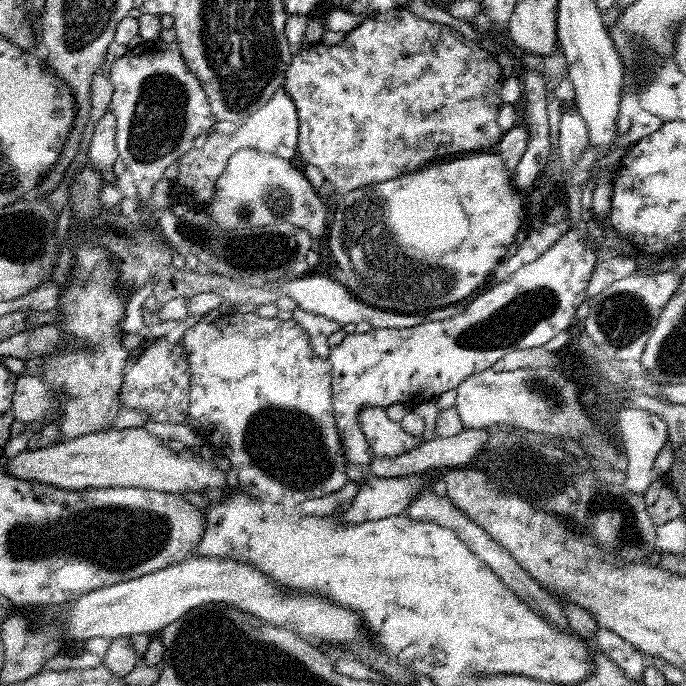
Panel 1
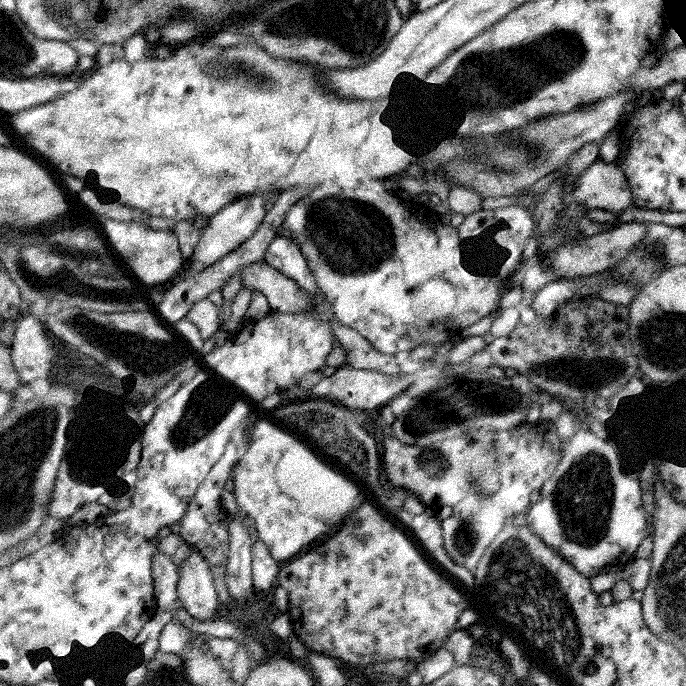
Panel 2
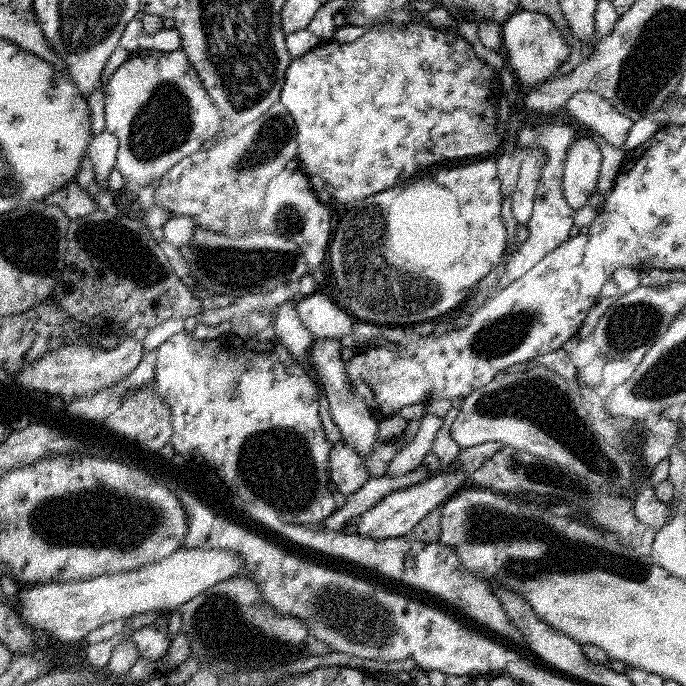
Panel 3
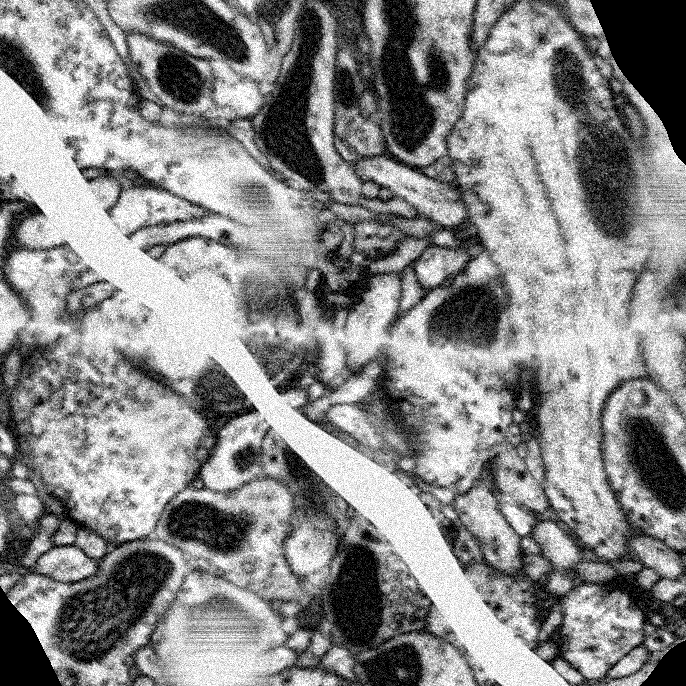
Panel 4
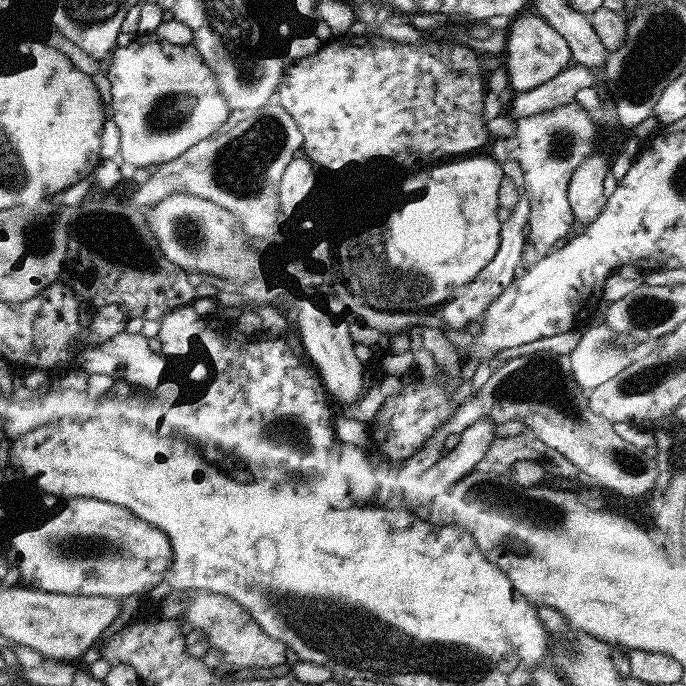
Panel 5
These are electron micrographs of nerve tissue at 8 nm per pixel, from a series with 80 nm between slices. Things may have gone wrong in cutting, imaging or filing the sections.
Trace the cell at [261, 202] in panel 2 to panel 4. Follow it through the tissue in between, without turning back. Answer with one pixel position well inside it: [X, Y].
[436, 201]

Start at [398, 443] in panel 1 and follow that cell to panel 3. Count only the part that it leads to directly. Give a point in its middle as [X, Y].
[360, 426]

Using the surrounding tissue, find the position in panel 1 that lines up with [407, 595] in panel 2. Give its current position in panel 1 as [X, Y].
[390, 76]

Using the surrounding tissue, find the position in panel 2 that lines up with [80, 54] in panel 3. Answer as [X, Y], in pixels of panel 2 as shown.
[681, 540]

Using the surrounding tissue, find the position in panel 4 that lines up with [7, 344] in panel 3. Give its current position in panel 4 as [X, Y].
[513, 621]

